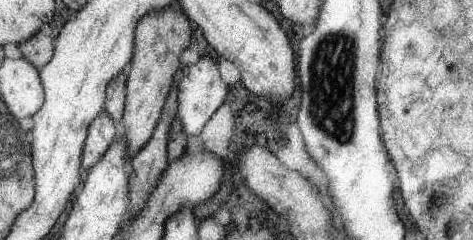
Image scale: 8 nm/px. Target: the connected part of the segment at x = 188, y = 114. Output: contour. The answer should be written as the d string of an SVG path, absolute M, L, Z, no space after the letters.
M208 55L200 56L195 64L186 64L182 68L182 76L179 77L177 94L177 118L170 125L168 139L168 158L179 159L186 153L186 140L188 136L198 136L206 122L226 100L230 98L228 85L224 83L218 71L218 61Z

